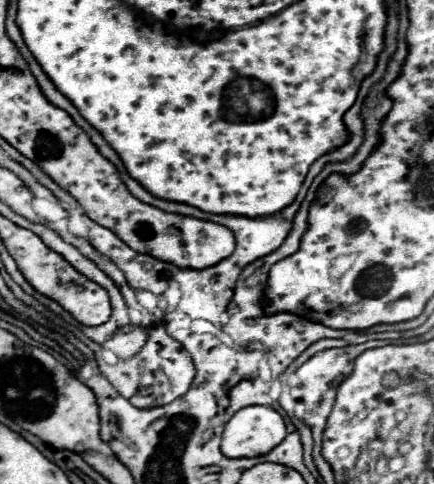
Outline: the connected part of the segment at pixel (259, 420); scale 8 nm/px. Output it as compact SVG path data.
M246 406L240 408L230 422L226 424L224 436L222 436L222 454L228 458L252 458L270 452L276 444L280 444L286 436L286 426L282 416L270 408L270 406Z

